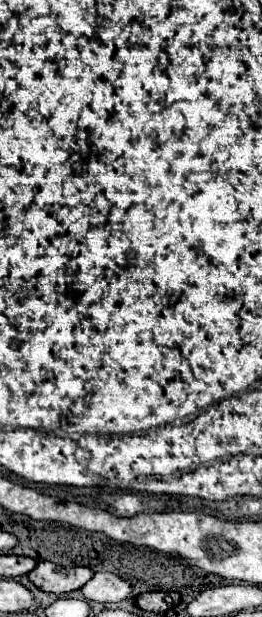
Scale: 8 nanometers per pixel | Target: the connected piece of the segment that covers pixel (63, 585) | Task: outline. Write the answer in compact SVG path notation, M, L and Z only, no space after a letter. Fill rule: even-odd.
M37 562L35 570L29 572L29 578L37 588L45 592L63 594L63 592L73 592L83 588L85 582L93 578L93 574L95 572L85 566L63 568L53 562Z

